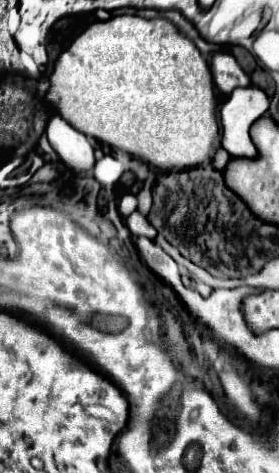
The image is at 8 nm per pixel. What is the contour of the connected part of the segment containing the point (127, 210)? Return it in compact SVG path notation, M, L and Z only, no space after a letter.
M125 193L125 195L121 197L121 201L119 201L119 213L121 213L123 217L129 217L135 209L137 209L137 197L131 195L131 193Z

